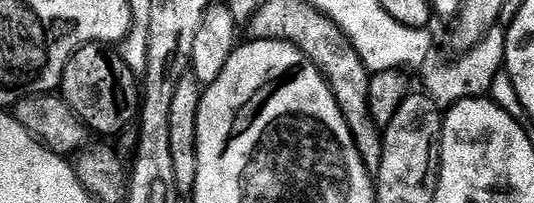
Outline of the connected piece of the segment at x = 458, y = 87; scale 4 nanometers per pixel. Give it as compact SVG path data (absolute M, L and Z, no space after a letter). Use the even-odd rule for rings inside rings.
M501 24L493 25L480 43L470 49L461 60L445 63L440 49L434 48L427 55L419 69L423 82L422 89L435 102L437 108L448 111L459 101L478 99L492 91L494 79L500 75L504 67L506 52L506 27Z

